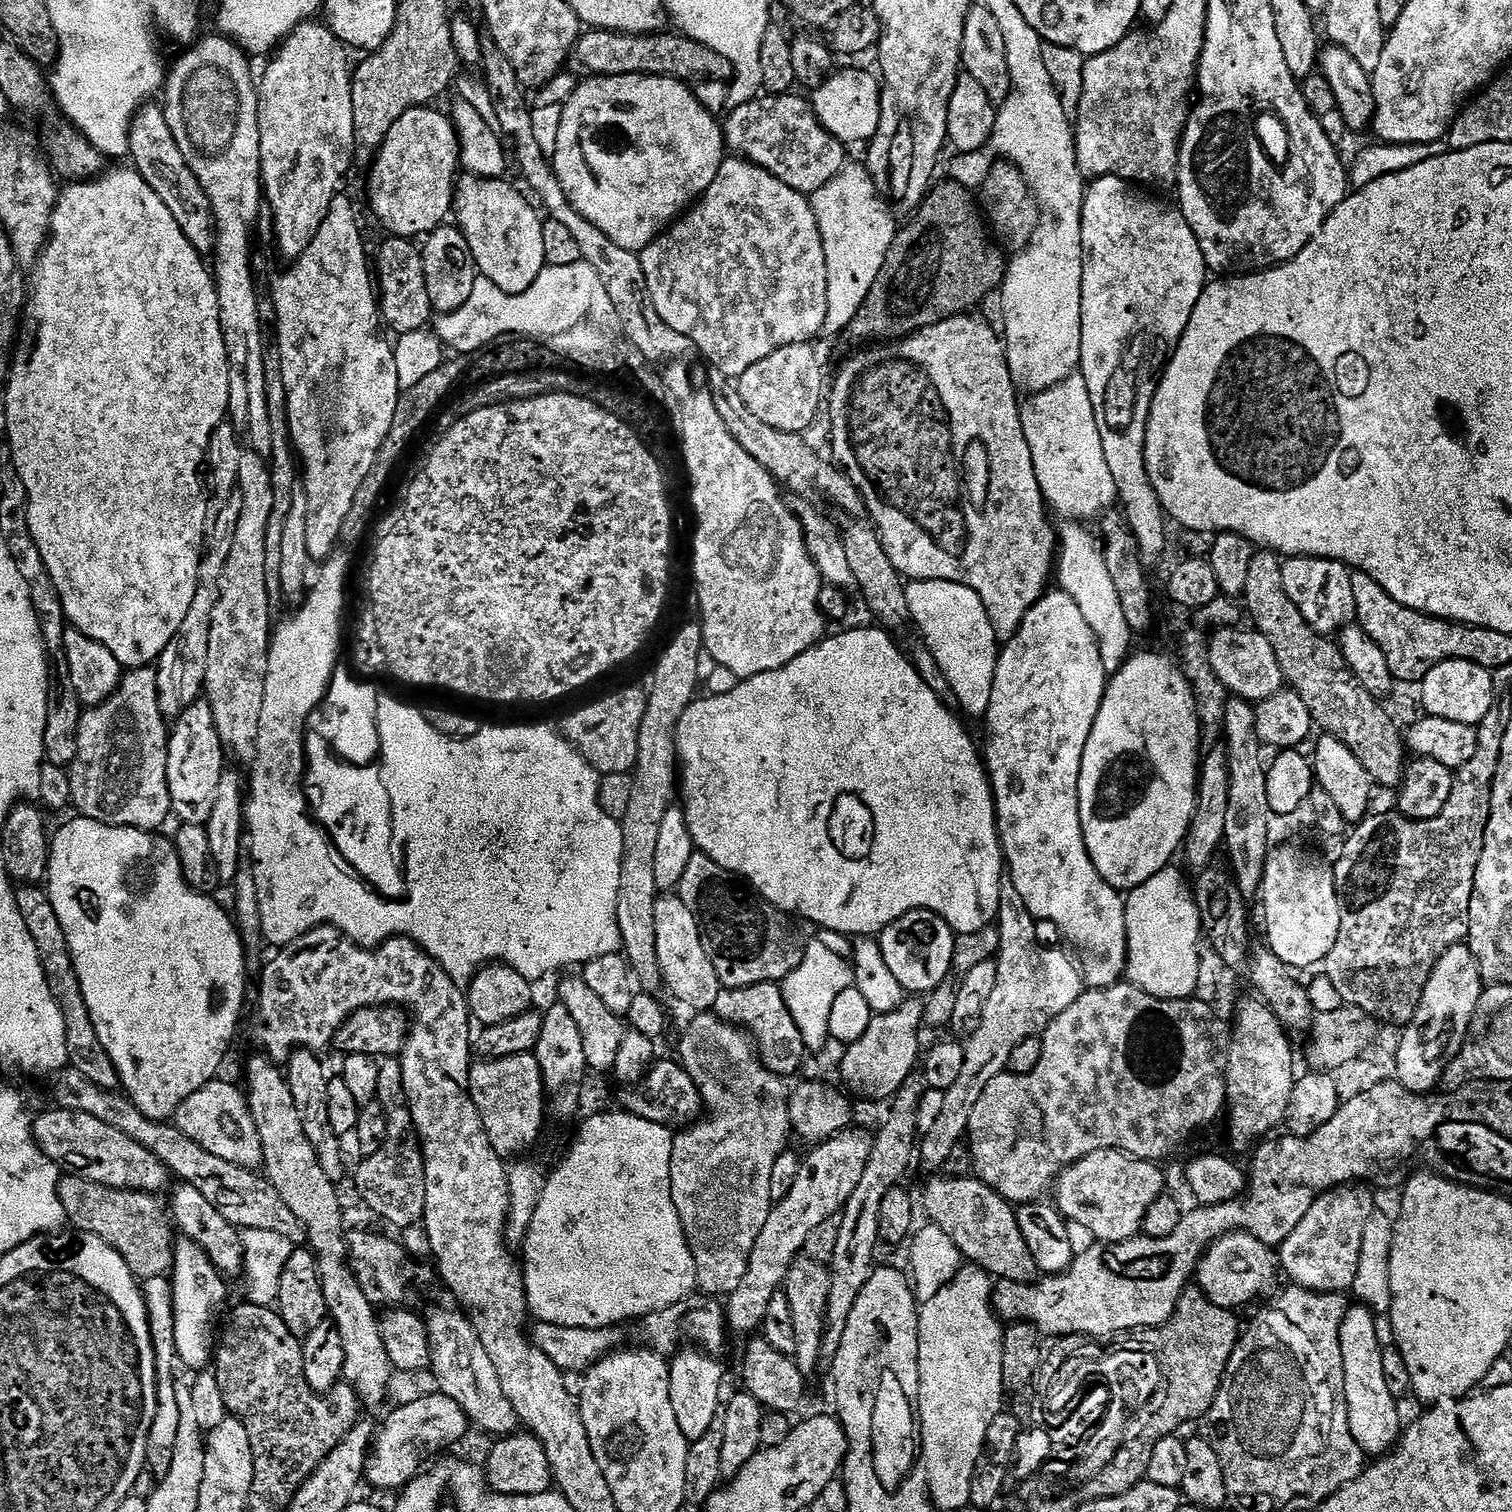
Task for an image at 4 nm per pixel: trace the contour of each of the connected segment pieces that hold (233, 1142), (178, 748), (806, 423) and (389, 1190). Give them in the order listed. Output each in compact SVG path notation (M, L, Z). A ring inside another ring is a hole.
M217 1078L202 1086L202 1090L194 1090L194 1094L190 1094L190 1098L186 1098L178 1106L174 1123L178 1130L182 1130L182 1134L186 1134L186 1138L194 1138L194 1142L198 1142L202 1150L210 1150L210 1154L226 1158L226 1162L234 1162L253 1170L263 1165L262 1138L258 1134L247 1095L241 1089L239 1092L228 1080Z
M207 699L196 700L180 716L175 717L168 738L166 778L170 786L170 802L177 821L207 825L214 801L218 799L218 782L226 770L226 749L220 741L212 707Z
M811 343L782 346L766 358L762 358L760 362L754 362L754 366L750 366L744 374L738 377L740 397L742 402L746 402L746 410L762 418L766 426L774 426L774 430L804 434L804 431L815 422L816 415L819 412L821 415L822 401L826 396L826 380L824 384L824 372L820 369L820 360L816 357L816 352L812 347Z
M384 1058L380 1060L378 1074L378 1090L376 1100L385 1108L388 1119L388 1133L381 1144L381 1148L372 1155L365 1155L359 1162L356 1172L356 1188L364 1199L364 1204L372 1212L377 1212L388 1224L401 1224L408 1228L411 1224L419 1225L424 1219L426 1210L426 1166L424 1165L424 1151L420 1148L420 1137L416 1134L416 1127L412 1121L412 1112L408 1108L408 1099L404 1089L404 1075L399 1059Z

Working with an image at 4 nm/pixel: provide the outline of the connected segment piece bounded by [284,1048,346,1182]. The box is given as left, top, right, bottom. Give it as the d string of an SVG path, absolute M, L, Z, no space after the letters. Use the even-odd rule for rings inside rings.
M296 1049L288 1058L284 1073L288 1078L288 1085L294 1097L299 1117L302 1118L303 1130L310 1139L310 1144L314 1146L315 1153L318 1154L319 1165L322 1166L322 1170L325 1170L328 1177L334 1182L338 1182L346 1170L346 1163L341 1156L340 1137L330 1124L330 1074L327 1074L325 1066L317 1056L319 1055L313 1049Z

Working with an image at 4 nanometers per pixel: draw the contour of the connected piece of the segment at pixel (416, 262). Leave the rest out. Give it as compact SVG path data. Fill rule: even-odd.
M392 236L380 248L380 253L374 256L374 276L378 281L378 307L385 325L393 328L396 334L427 329L434 316L434 309L430 302L430 290L426 288L426 274L424 273L424 258L419 247L416 248L411 239L403 236Z

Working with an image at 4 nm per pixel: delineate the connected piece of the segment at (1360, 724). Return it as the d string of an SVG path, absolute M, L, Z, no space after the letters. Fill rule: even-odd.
M1271 550L1257 551L1246 574L1243 607L1252 615L1255 631L1261 632L1274 646L1274 654L1291 691L1297 692L1306 702L1315 727L1327 735L1336 736L1366 766L1369 776L1377 785L1395 789L1404 779L1406 746L1402 732L1395 721L1387 716L1383 703L1361 685L1348 671L1340 657L1340 645L1335 639L1319 636L1302 618L1298 606L1290 602L1282 586L1281 557Z

